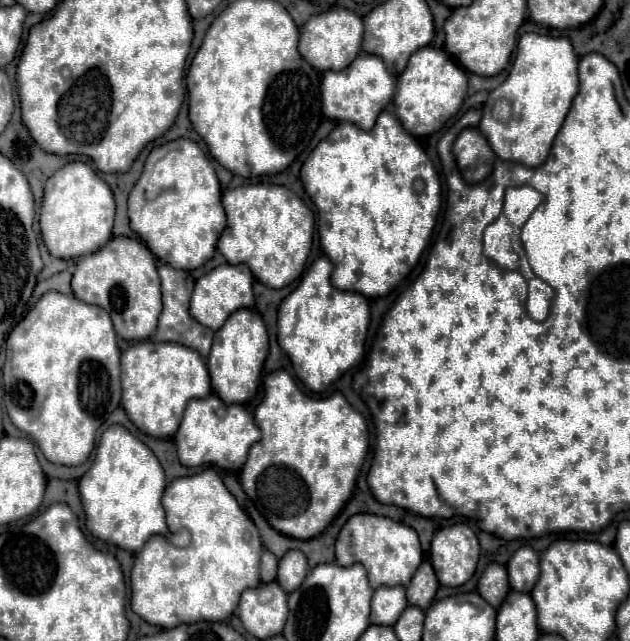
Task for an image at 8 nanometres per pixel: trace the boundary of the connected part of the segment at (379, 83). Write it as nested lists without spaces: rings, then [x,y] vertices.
[[[359,54],[345,70],[325,72],[321,82],[321,104],[323,114],[333,120],[353,122],[363,130],[371,130],[379,112],[392,101],[395,78],[387,72],[383,60],[371,54]]]

